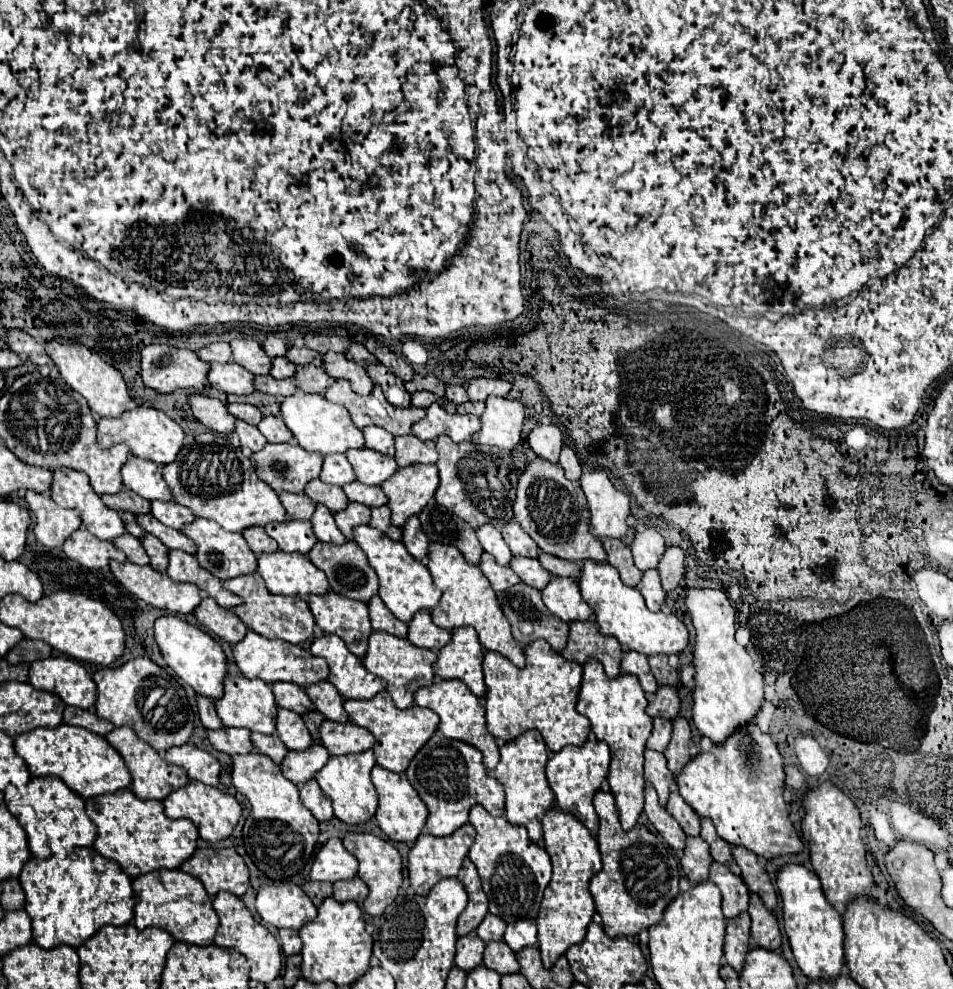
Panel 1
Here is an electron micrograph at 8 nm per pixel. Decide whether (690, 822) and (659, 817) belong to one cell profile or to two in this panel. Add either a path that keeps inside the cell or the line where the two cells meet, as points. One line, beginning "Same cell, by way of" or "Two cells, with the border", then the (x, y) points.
Two cells, with the border (665, 806), (666, 811), (678, 821), (687, 836)

